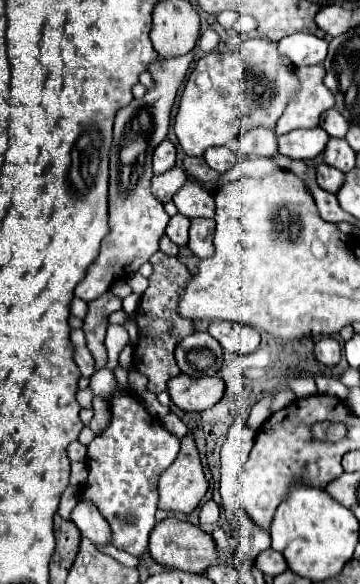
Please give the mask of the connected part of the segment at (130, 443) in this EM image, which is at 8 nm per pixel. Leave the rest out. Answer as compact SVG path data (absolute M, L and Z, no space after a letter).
M95 371L91 377L91 389L95 395L109 401L111 423L87 445L89 477L83 497L89 499L109 523L111 545L139 557L147 551L149 533L157 523L157 479L175 461L179 439L169 433L157 417L149 415L135 395L121 395L117 391L113 371Z

